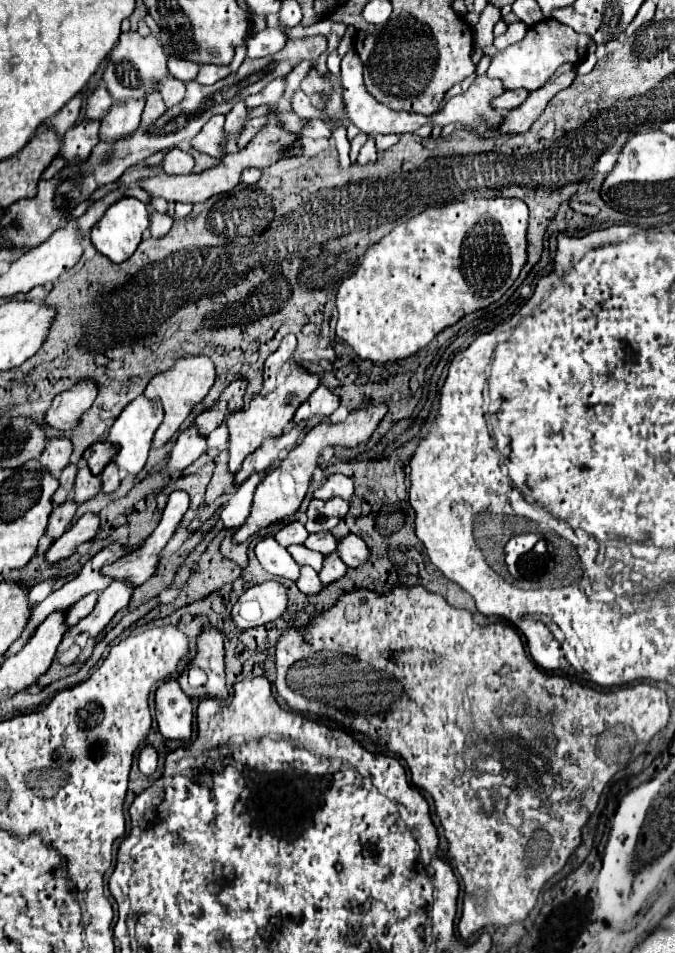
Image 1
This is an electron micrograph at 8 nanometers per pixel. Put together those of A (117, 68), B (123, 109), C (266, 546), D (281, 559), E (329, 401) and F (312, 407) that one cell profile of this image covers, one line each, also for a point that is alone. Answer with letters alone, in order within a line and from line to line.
A
B
C D
E F

